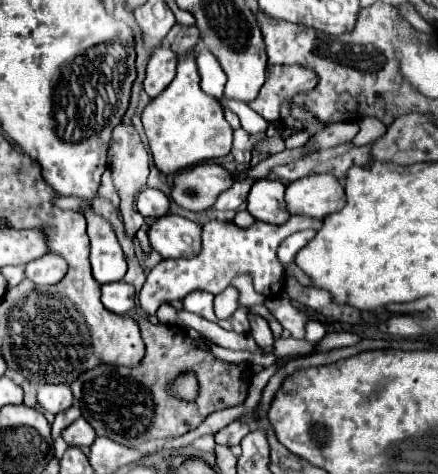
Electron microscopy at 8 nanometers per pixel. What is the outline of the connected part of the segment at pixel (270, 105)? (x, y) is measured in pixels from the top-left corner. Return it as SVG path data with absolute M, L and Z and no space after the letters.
M273 66L267 72L267 82L263 84L263 88L259 90L259 96L255 100L251 100L251 110L255 110L259 116L263 116L267 122L277 122L279 120L279 104L287 98L291 100L295 94L299 92L309 92L317 86L317 76L315 72L311 72L311 68L303 68L303 66Z

